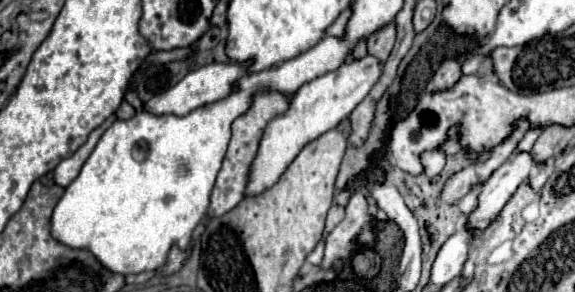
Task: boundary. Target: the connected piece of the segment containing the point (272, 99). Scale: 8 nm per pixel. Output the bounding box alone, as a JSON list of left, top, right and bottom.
[206,94,290,218]

